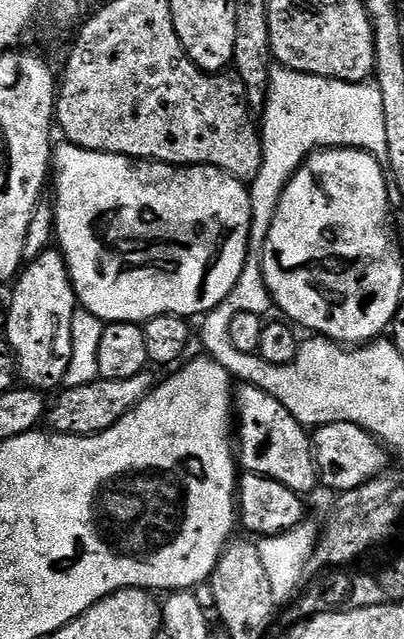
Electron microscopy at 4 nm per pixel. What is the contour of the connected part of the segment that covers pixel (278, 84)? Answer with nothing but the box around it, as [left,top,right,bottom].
[260,67,387,193]

